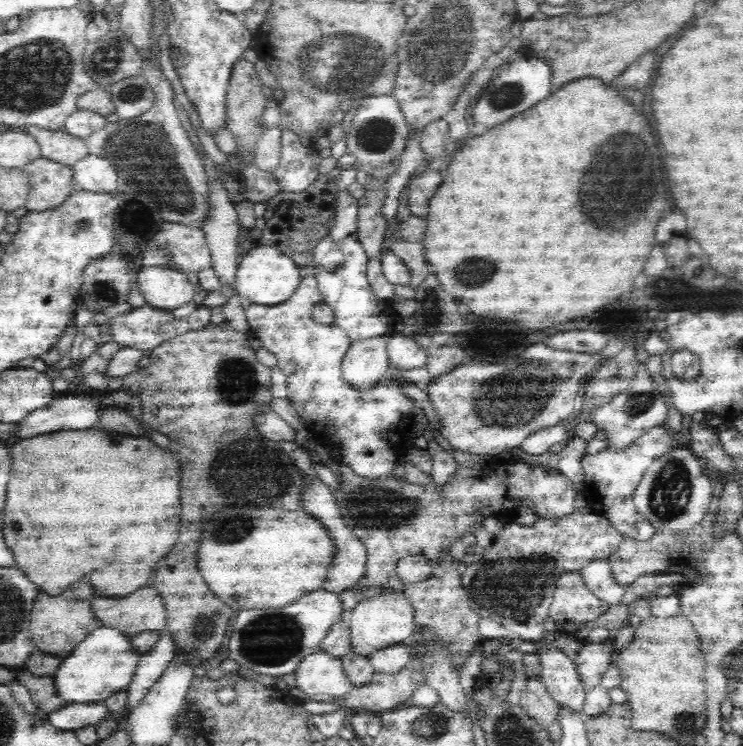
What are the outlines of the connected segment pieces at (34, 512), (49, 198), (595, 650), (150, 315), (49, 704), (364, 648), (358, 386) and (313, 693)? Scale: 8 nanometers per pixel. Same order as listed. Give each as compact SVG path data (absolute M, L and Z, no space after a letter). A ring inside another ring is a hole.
M54 432L18 442L12 446L10 454L12 474L2 530L18 568L26 572L30 582L52 596L70 592L70 588L84 578L94 586L94 597L126 596L142 586L150 586L154 566L166 558L178 538L180 460L174 449L161 448L149 437L130 438L130 435L117 434L108 438L108 434L76 436L72 432ZM99 570L100 578L94 578L94 572Z
M42 156L26 164L22 171L29 180L25 204L29 212L54 210L76 189L71 167Z
M612 637L602 643L582 643L575 662L585 692L601 684L602 674L613 662L616 649L611 644Z
M145 304L141 308L132 309L127 314L114 316L114 318L109 319L109 332L112 334L113 341L119 344L120 347L128 346L149 353L157 346L160 346L160 344L168 342L176 336L186 332L194 332L204 328L204 326L208 326L211 323L210 318L212 315L210 308L201 306L192 312L190 316L178 319L172 316L171 312L162 311Z
M20 670L17 672L17 679L22 686L28 689L36 710L48 714L60 710L67 704L58 695L58 691L54 687L53 676L36 676L28 670Z
M384 585L374 594L364 595L347 615L351 630L351 650L370 658L374 652L392 644L406 643L415 631L415 620L410 600L402 590Z
M382 336L350 344L341 364L344 381L360 392L370 391L388 375L387 341Z
M318 650L314 654L305 656L294 670L296 686L304 694L305 702L339 702L342 700L350 689L353 687L344 672L341 660L330 653Z

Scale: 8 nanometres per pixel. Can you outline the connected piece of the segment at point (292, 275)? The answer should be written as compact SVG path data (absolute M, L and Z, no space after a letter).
M260 244L242 255L235 277L235 289L241 298L248 299L252 304L274 307L289 300L301 281L299 267L292 258L274 246Z

